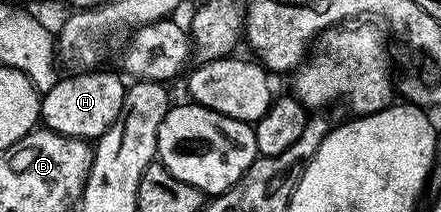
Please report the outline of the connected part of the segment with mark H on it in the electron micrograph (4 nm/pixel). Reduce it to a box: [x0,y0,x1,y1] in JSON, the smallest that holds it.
[40,69,126,141]

